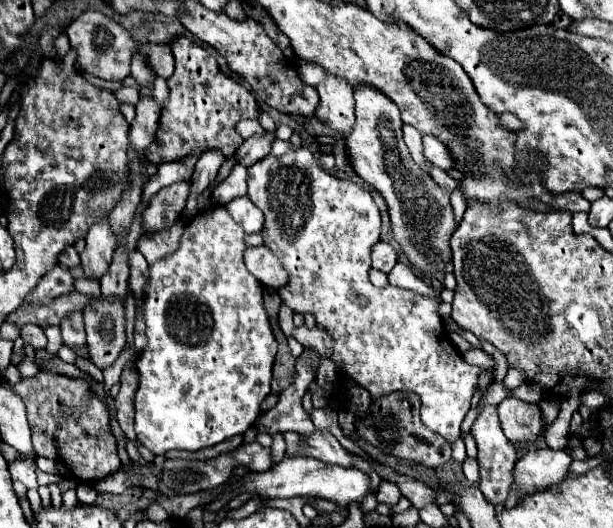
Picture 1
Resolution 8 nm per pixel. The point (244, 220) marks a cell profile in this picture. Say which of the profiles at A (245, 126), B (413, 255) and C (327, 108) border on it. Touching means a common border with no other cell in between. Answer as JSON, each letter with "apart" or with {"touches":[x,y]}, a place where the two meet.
{"A":"apart","B":"apart","C":"apart"}

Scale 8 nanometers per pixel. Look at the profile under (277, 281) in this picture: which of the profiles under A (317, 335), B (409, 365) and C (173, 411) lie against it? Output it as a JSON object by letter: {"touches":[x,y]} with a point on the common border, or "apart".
{"A":"apart","B":{"touches":[281,263]},"C":{"touches":[250,271]}}

